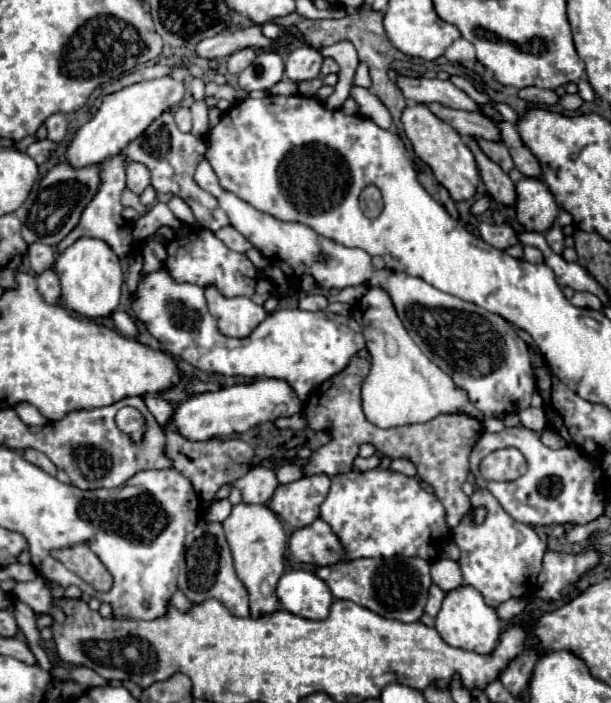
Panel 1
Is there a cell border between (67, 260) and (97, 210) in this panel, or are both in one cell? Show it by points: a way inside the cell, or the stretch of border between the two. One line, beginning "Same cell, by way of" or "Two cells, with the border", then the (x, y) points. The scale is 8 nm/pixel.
Two cells, with the border (57, 252), (68, 248), (72, 241), (78, 240), (80, 237), (90, 236), (105, 240), (113, 249), (113, 252), (122, 259)

